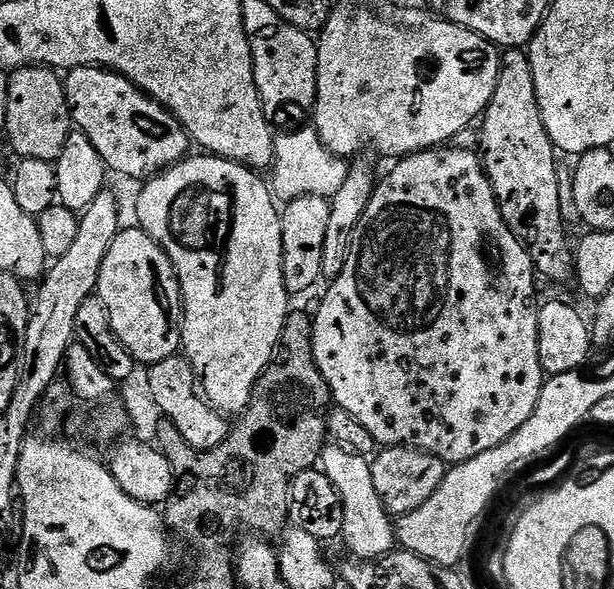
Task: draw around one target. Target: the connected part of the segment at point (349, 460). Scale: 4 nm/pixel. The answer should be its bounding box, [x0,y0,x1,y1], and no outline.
[319,444,395,560]

